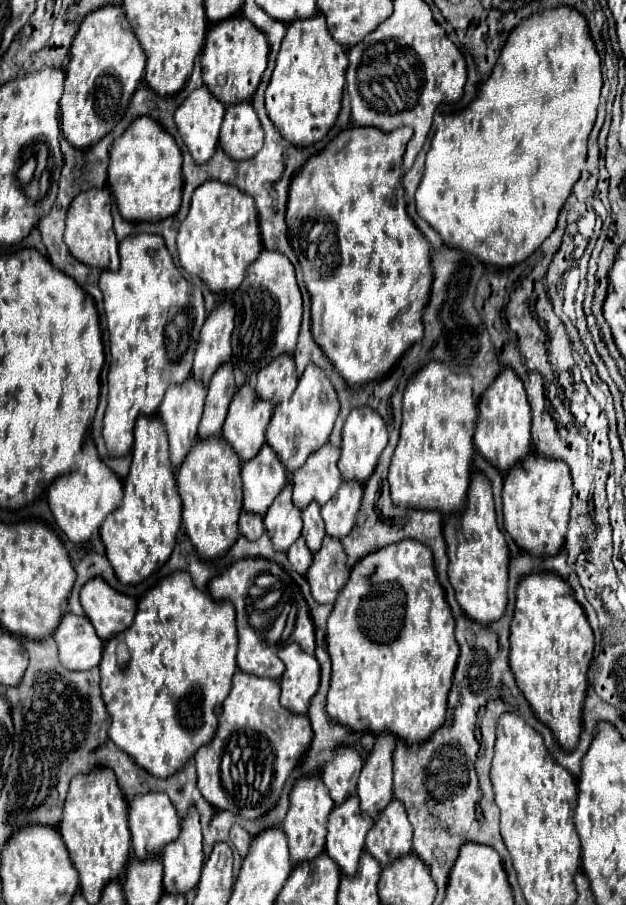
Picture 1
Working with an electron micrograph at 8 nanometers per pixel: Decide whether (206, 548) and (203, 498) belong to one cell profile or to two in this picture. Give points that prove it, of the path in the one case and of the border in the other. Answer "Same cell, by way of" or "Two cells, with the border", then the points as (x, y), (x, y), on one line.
Same cell, by way of (201, 516)

